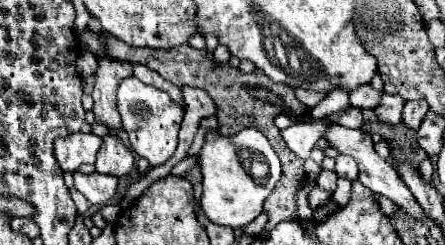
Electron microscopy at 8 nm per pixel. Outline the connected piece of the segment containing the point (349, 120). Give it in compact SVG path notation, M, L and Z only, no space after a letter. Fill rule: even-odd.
M349 107L347 111L343 111L341 113L341 117L339 117L339 125L345 125L345 127L355 127L355 129L359 129L361 125L363 125L363 113L361 113L363 109L359 109L359 107Z

